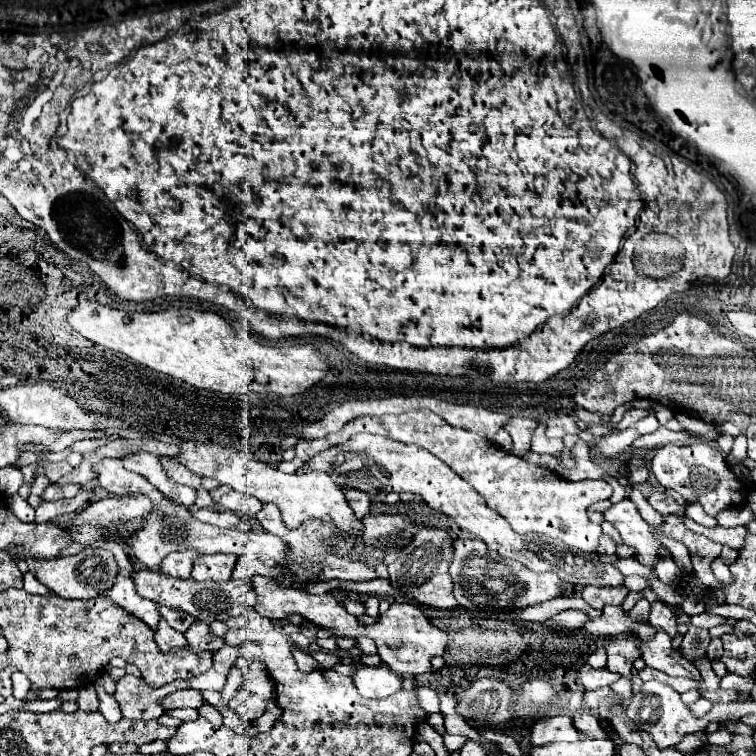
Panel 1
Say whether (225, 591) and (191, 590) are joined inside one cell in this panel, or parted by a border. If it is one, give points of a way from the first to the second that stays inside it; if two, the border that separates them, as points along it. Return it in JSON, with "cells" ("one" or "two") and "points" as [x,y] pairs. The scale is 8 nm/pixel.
{"cells":"one","points":[[208,585]]}

